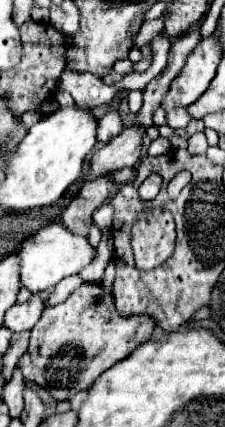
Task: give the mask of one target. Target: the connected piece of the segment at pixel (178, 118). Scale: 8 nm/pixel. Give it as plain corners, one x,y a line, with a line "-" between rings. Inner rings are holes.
175,107
175,109
169,109
169,111
167,111
167,125
169,125
171,129
185,127
189,121
191,121
191,117
187,117
187,109

